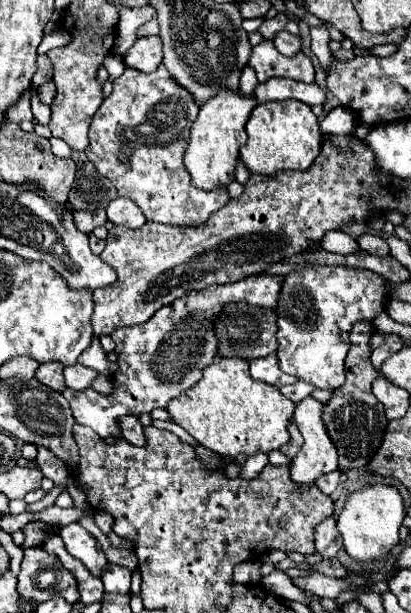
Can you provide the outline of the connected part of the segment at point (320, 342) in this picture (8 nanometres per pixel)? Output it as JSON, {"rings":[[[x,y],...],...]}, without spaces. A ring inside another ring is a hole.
{"rings":[[[299,266],[291,274],[285,276],[281,298],[277,304],[277,360],[279,368],[285,374],[291,374],[303,382],[309,382],[317,388],[335,390],[345,382],[345,356],[351,346],[349,332],[355,322],[359,320],[375,320],[379,312],[385,310],[385,304],[389,302],[385,280],[371,272],[371,270],[359,270],[359,268],[347,268],[347,266]]]}

